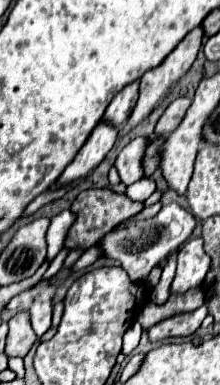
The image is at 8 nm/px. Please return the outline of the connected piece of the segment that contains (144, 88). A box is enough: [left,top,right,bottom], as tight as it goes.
[120,26,204,136]

